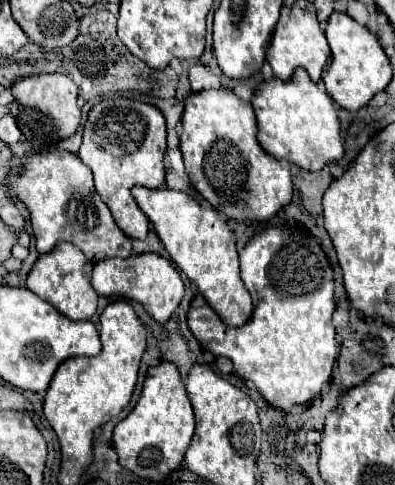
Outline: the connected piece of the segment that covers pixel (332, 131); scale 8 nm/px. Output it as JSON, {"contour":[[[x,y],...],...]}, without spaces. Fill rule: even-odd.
{"contour":[[[297,69],[287,83],[277,77],[269,83],[263,81],[253,97],[253,109],[259,125],[257,139],[271,157],[295,163],[305,171],[321,171],[327,163],[343,157],[345,149],[333,99],[319,91],[303,69]]]}

